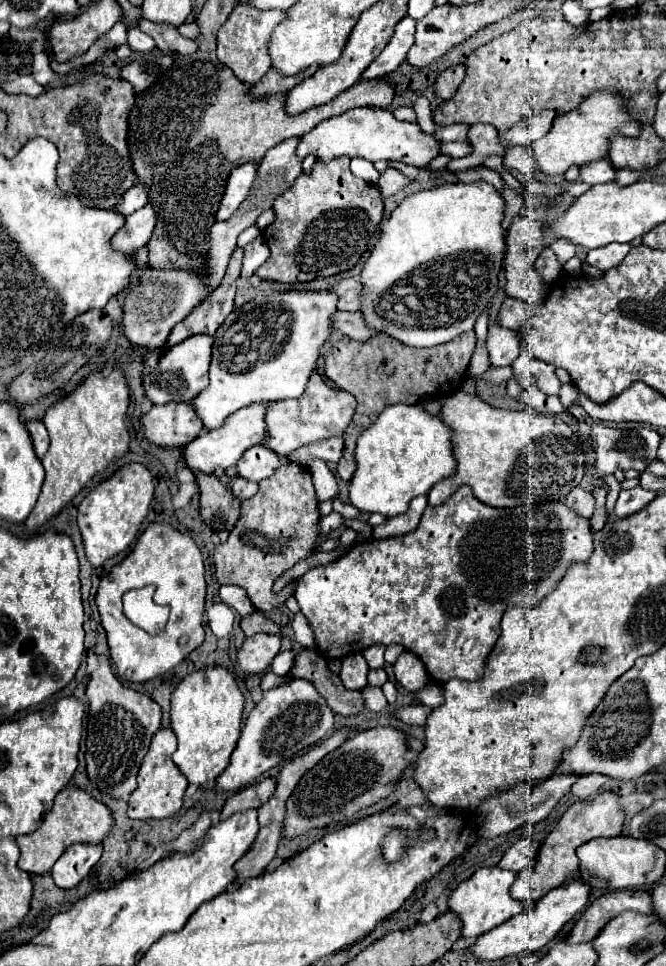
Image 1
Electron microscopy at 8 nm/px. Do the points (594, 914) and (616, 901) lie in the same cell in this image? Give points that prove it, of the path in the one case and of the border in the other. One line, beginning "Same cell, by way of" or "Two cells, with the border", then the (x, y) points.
Same cell, by way of (601, 902)

